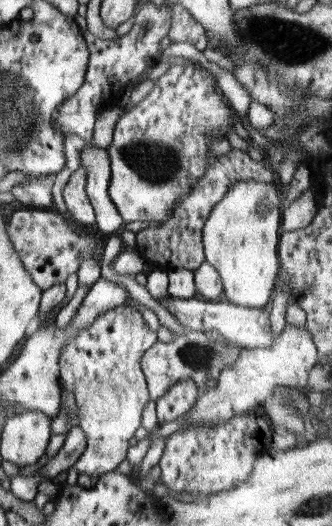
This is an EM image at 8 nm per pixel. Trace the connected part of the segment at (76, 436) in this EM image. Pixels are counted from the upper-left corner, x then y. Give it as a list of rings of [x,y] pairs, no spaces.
[[[73,426],[66,435],[64,445],[54,457],[48,459],[37,474],[51,481],[56,480],[58,474],[76,464],[84,449],[86,449],[86,434],[83,434],[79,426]]]

